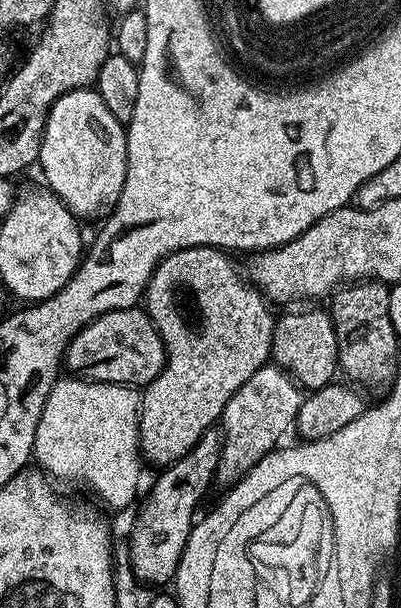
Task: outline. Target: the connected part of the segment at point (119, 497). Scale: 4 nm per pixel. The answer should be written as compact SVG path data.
M74 375L60 376L45 399L45 407L37 423L33 457L36 462L39 460L38 468L56 482L72 481L75 485L88 485L111 509L125 508L140 488L137 483L137 475L141 472L140 404L140 394L130 385L88 381Z

